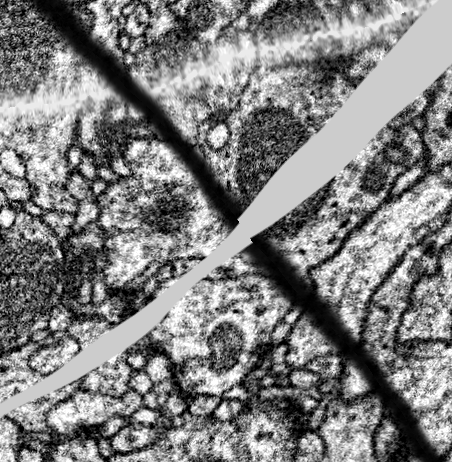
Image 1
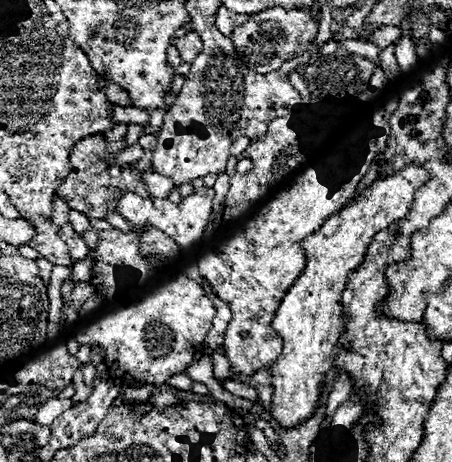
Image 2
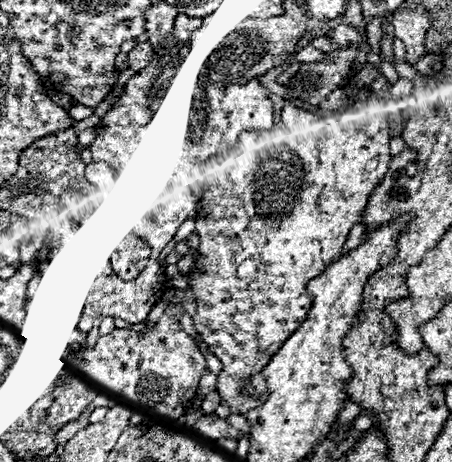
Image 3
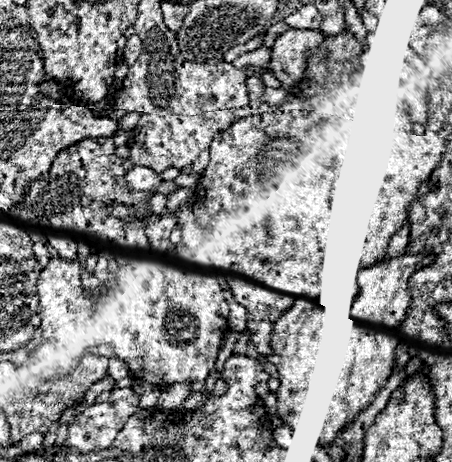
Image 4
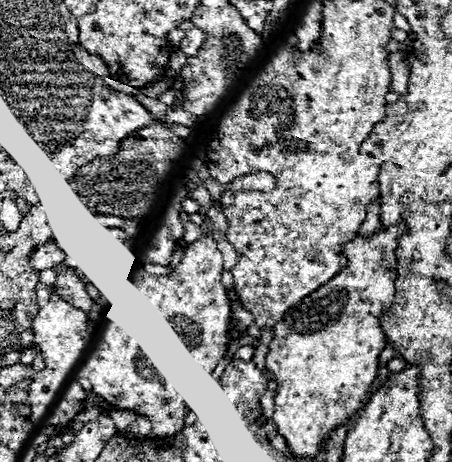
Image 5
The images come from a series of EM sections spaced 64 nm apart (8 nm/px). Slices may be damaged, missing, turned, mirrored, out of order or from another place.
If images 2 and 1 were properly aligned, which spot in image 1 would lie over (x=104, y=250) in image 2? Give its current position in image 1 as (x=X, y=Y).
(x=120, y=206)

